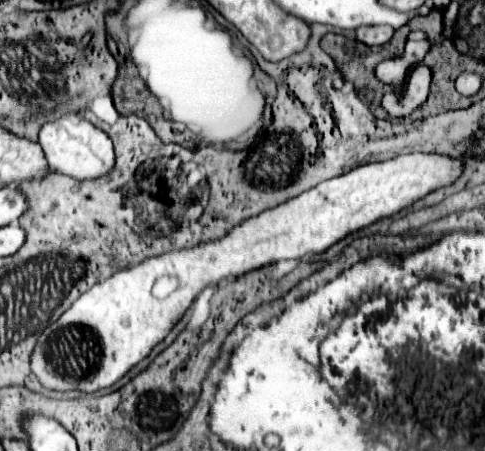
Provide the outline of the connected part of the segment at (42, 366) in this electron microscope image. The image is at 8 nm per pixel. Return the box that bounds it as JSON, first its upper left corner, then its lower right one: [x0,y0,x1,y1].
[32,153,464,393]

